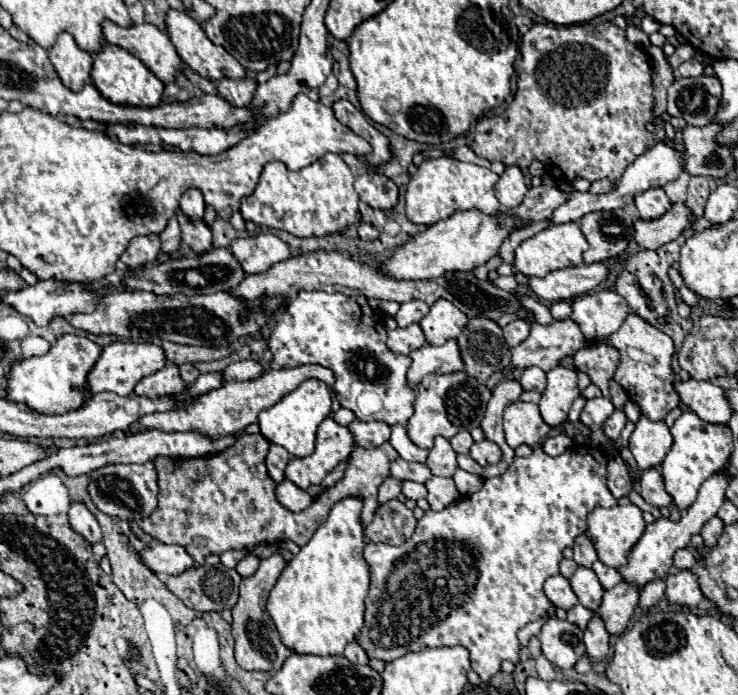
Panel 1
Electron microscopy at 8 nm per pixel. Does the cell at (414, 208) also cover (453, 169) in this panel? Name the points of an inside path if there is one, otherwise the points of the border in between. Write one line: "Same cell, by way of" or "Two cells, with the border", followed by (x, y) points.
Same cell, by way of (450, 163)

